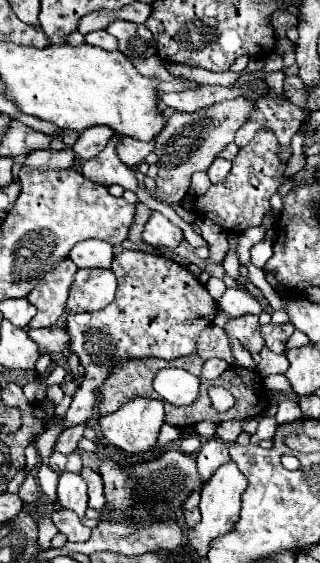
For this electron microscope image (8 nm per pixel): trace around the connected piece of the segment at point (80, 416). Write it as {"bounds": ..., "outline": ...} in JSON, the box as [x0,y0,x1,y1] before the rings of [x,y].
{"bounds":[64,251,216,429],"outline":[[[122,251],[114,257],[111,270],[118,281],[114,301],[100,311],[76,313],[66,319],[68,333],[72,335],[72,351],[80,357],[86,375],[64,415],[64,429],[80,425],[92,417],[96,391],[110,375],[114,361],[144,357],[176,359],[196,353],[196,335],[206,329],[216,315],[216,301],[206,287],[200,285],[190,271],[168,257]]]}

